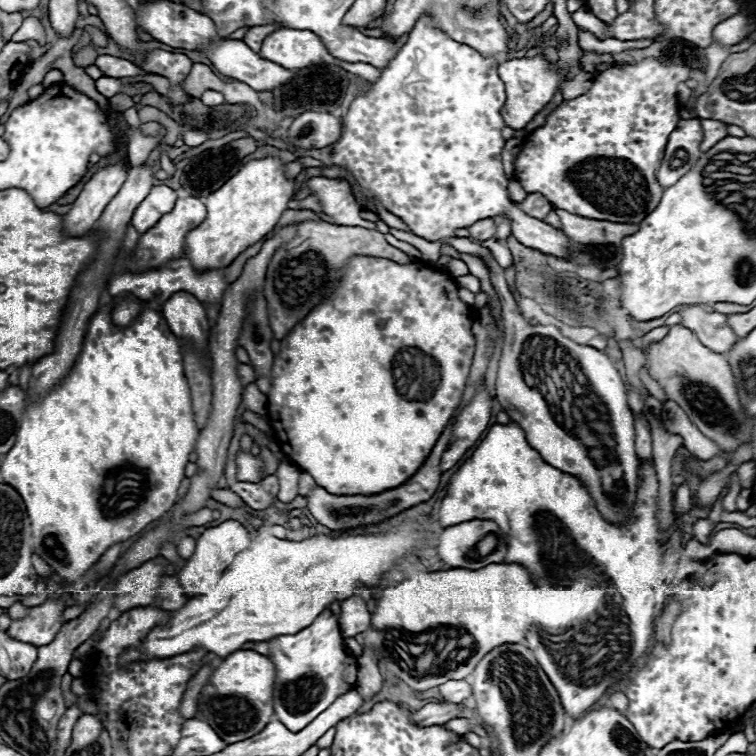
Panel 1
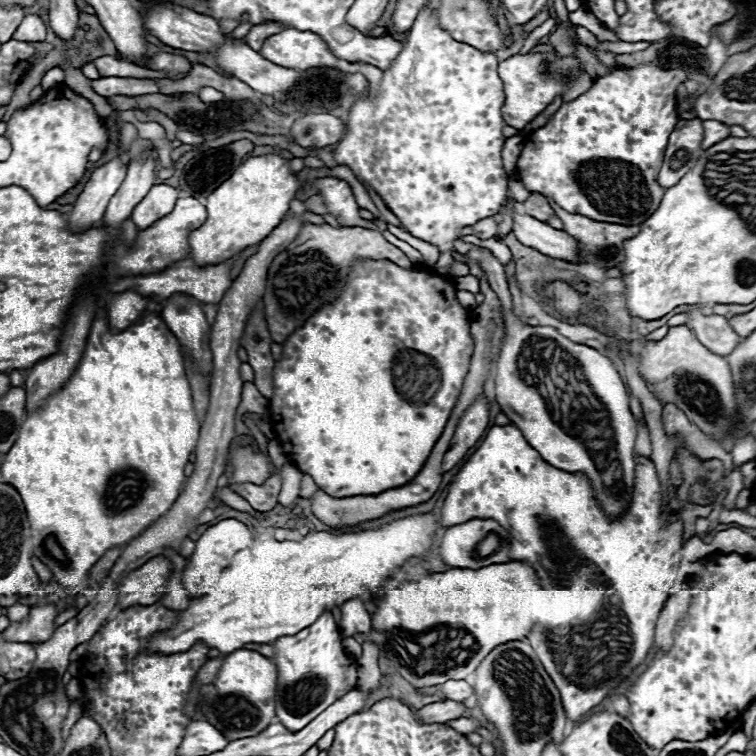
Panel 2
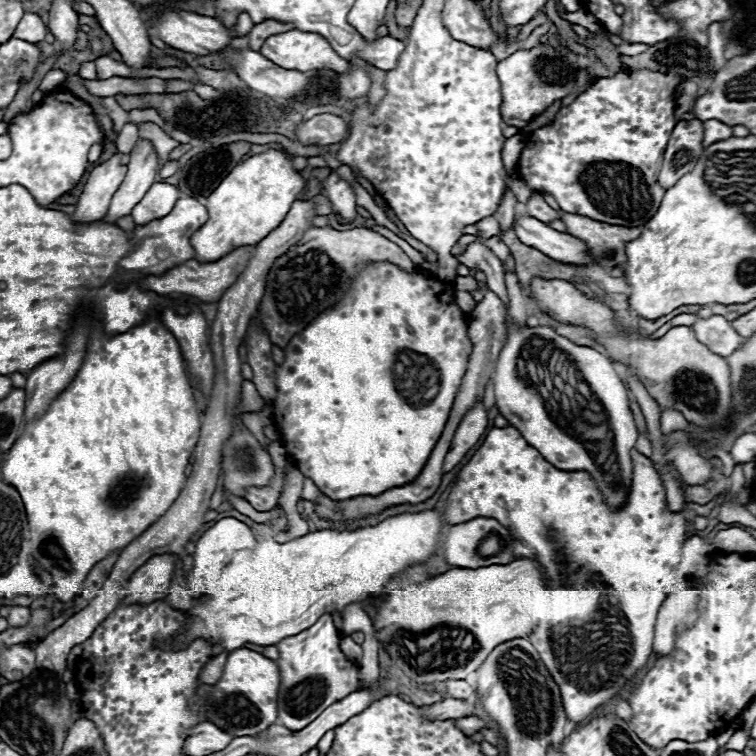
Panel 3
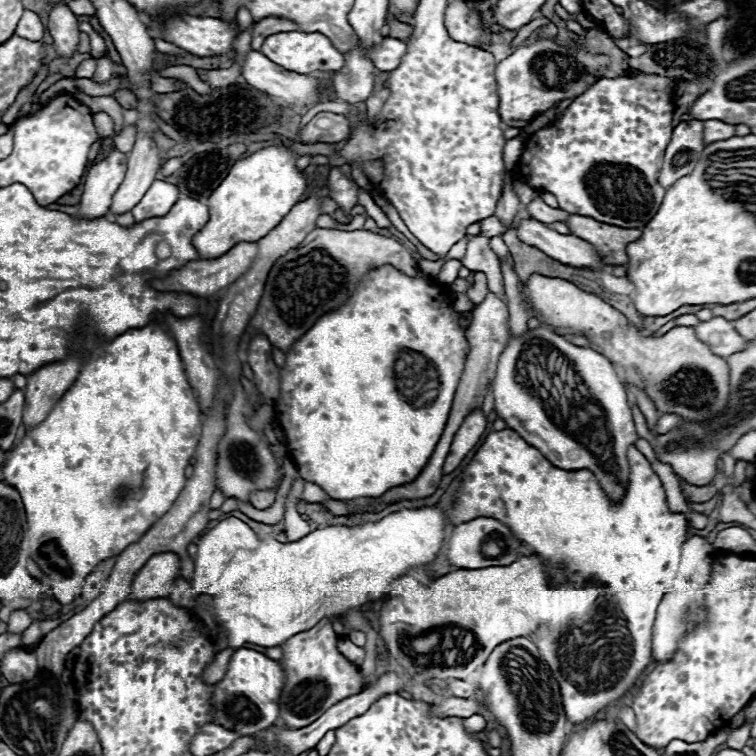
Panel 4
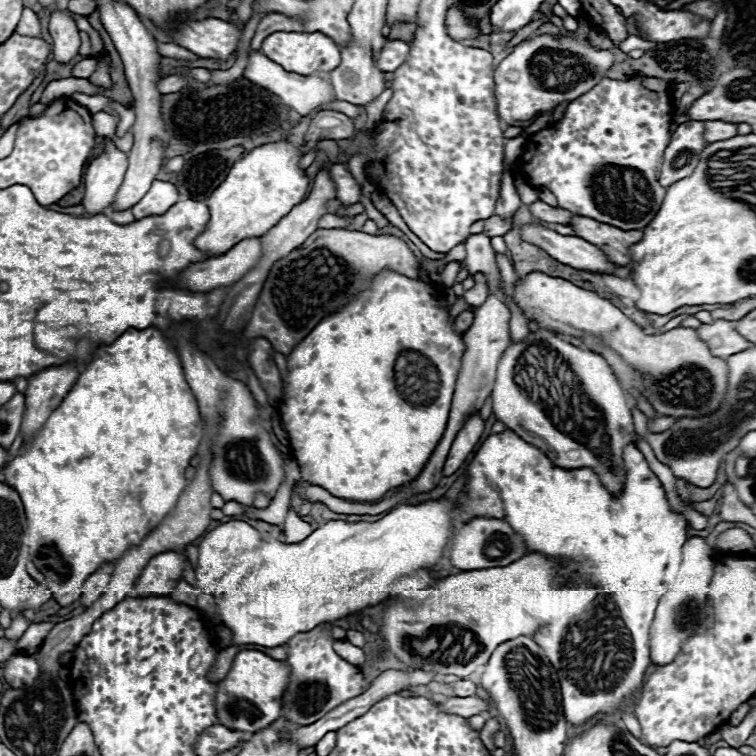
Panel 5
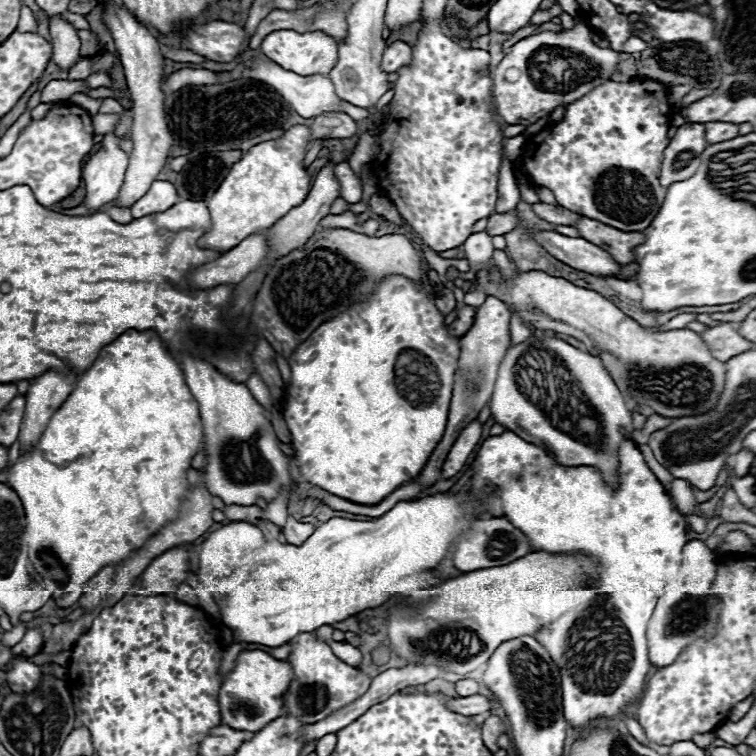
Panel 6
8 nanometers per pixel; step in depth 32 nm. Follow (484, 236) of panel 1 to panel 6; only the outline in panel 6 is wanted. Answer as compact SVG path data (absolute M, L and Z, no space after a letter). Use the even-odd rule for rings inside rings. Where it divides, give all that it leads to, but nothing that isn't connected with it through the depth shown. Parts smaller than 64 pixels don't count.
M508 212L508 214L492 214L492 216L488 218L486 232L490 232L490 236L500 236L500 234L506 234L506 232L514 230L516 226L518 226L516 212Z

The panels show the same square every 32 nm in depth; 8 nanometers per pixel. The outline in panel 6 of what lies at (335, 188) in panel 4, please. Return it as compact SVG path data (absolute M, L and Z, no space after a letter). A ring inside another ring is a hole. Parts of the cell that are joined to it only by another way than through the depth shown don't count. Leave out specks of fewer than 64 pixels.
M336 164L334 166L334 176L340 184L340 198L346 200L348 204L356 204L362 200L362 184L354 174L348 174L348 164Z

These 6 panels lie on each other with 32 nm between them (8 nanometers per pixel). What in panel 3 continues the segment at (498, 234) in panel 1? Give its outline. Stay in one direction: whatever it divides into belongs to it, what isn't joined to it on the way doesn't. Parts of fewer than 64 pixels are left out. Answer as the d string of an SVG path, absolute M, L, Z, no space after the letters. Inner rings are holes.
M506 190L502 204L500 204L500 208L496 210L496 214L494 214L494 218L498 220L498 224L500 224L500 228L502 228L500 234L504 234L504 232L508 232L508 230L512 228L514 216L516 216L516 204L518 204L518 200L514 198L514 194L512 194L510 190Z

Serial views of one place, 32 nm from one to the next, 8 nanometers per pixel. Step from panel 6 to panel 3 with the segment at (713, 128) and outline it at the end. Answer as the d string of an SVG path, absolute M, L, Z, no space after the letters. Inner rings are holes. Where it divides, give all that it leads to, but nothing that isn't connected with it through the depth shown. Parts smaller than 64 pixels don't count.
M706 120L704 122L704 148L708 148L710 144L716 144L718 140L726 140L732 136L732 126L722 124L718 120Z

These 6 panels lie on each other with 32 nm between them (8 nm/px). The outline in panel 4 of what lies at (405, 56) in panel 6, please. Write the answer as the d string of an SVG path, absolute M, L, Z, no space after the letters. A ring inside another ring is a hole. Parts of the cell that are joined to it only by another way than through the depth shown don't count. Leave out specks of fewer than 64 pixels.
M386 36L382 40L382 44L376 44L376 46L370 46L364 50L364 54L374 62L374 66L384 72L394 70L400 64L404 52L406 52L406 44L402 40L390 38L390 36Z

